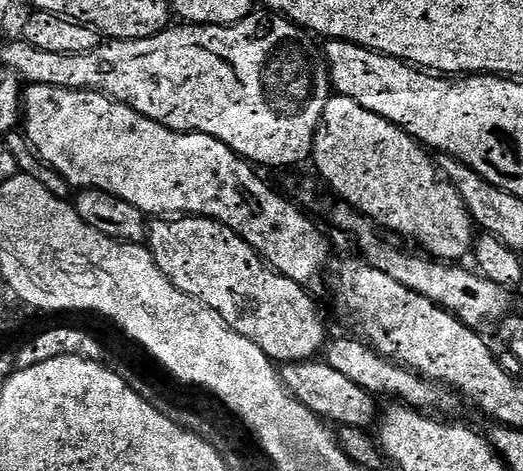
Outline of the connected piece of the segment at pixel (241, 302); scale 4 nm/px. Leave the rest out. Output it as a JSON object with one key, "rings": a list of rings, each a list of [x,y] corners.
{"rings":[[[180,215],[176,218],[157,218],[152,221],[147,237],[149,253],[155,258],[159,270],[183,294],[193,296],[200,304],[210,308],[235,334],[251,338],[274,362],[293,364],[296,360],[314,359],[327,343],[325,324],[317,313],[317,304],[305,293],[306,289],[291,278],[279,274],[265,263],[264,258],[235,230],[206,216]]]}

